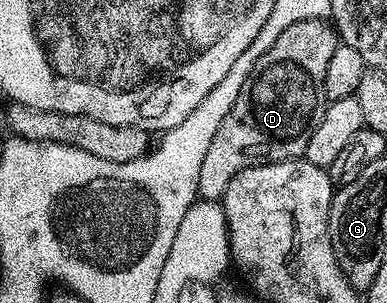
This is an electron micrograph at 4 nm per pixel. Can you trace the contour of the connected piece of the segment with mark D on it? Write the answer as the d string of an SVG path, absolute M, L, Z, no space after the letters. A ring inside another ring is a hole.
M321 19L299 21L297 25L289 25L273 41L273 45L261 57L245 81L237 101L233 101L233 109L225 113L225 121L221 121L221 129L211 135L209 149L205 153L205 161L201 161L199 170L199 199L210 201L222 200L227 186L233 177L250 167L260 167L262 163L280 163L286 159L298 159L307 148L309 137L313 137L315 123L321 121L329 102L323 86L325 85L325 69L329 69L329 57L341 45L334 26Z

